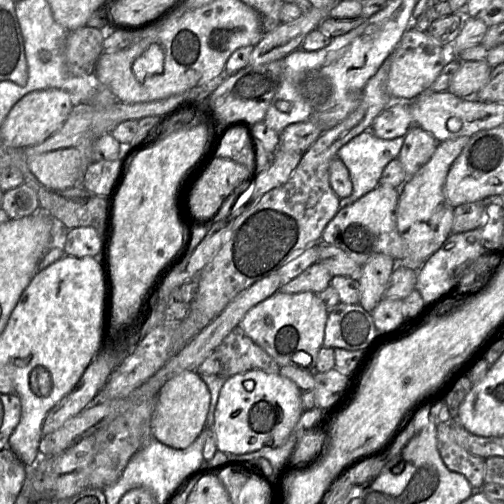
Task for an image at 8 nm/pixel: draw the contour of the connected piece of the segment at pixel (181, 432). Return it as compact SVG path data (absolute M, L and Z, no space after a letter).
M183 371L160 388L151 416L152 437L175 449L188 447L201 433L209 410L210 392L196 371Z

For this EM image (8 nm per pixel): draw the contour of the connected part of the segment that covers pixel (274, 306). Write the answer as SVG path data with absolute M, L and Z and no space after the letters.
M277 291L253 306L238 326L279 365L315 372L317 356L323 346L328 311L313 292L284 293Z

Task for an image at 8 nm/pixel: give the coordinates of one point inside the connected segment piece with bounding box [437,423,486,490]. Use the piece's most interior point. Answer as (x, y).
(457, 459)

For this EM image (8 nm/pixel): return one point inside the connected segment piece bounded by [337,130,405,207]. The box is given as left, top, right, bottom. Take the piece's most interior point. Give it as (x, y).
(365, 156)

